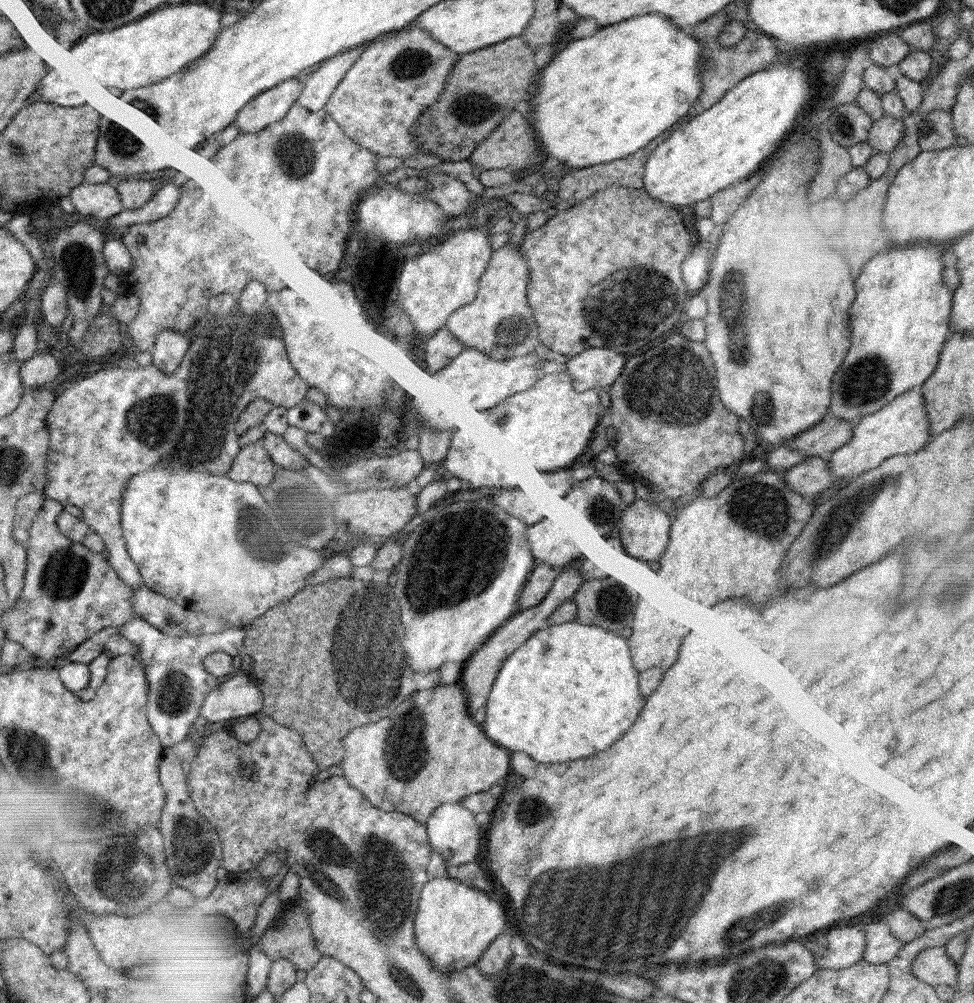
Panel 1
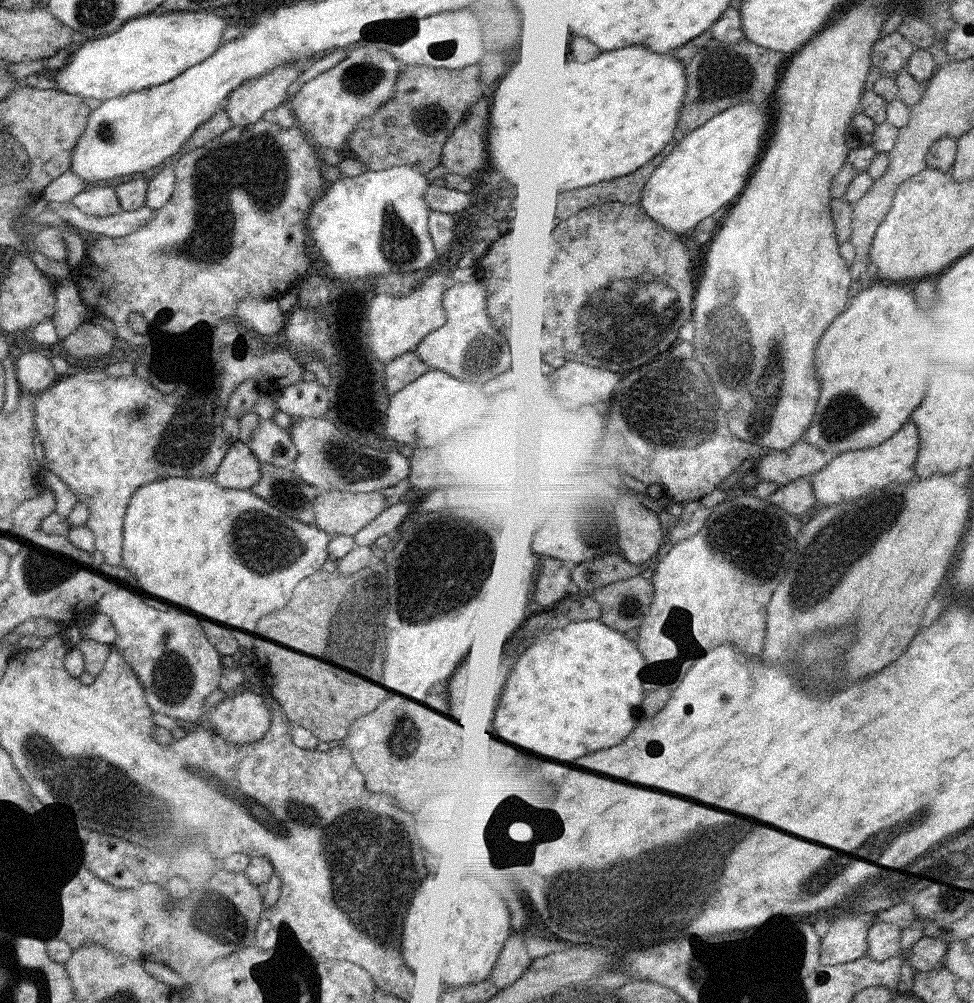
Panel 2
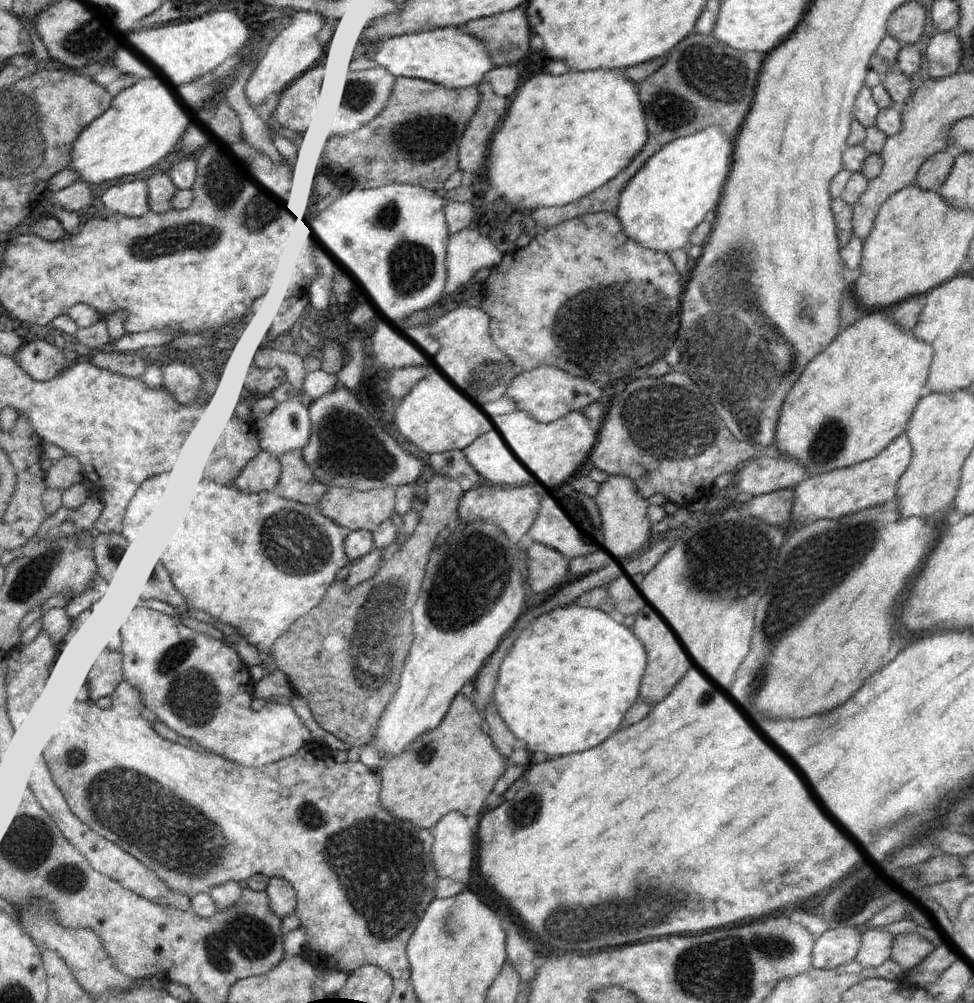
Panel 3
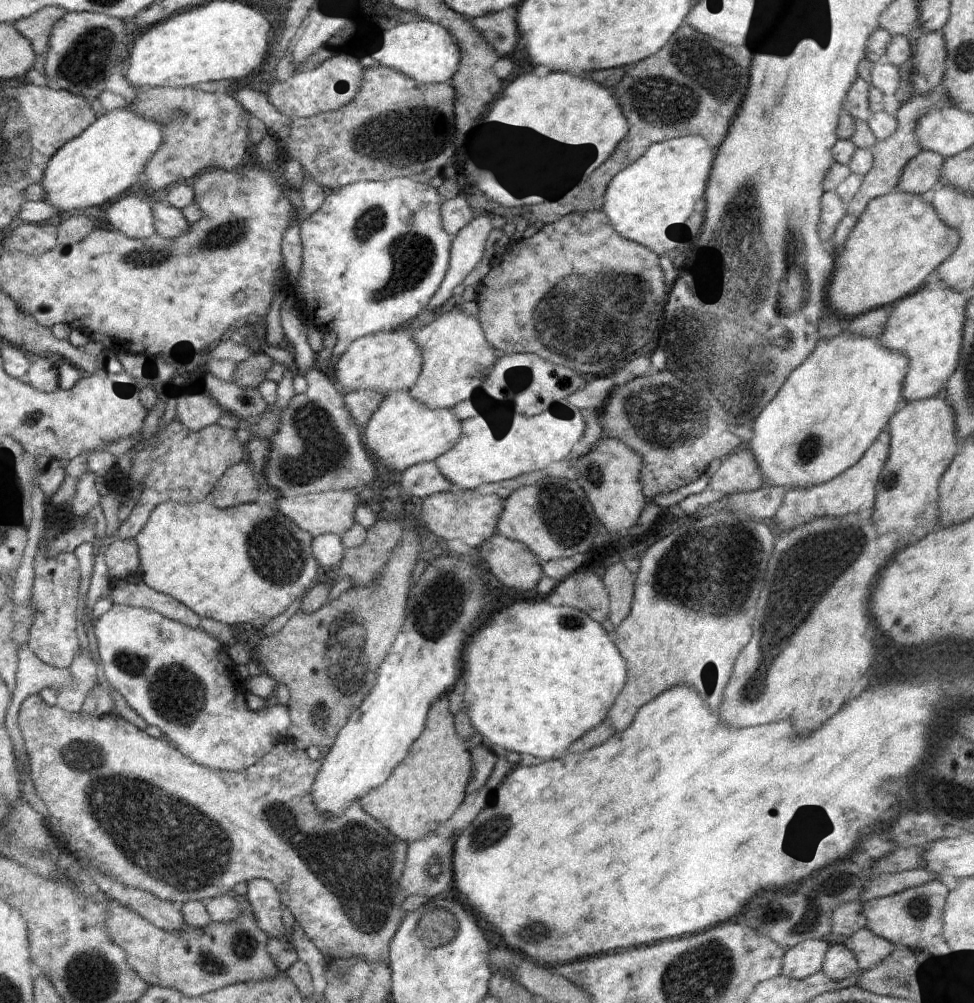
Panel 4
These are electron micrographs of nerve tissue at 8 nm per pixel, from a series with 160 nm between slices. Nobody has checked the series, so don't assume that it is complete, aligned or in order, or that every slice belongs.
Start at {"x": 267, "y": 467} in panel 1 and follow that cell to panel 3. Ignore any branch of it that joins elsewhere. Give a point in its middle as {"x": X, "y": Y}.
{"x": 262, "y": 474}

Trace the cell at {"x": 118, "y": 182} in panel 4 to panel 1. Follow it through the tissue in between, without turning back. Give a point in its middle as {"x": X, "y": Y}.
{"x": 291, "y": 31}

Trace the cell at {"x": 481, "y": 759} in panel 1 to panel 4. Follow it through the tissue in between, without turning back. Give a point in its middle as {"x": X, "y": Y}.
{"x": 430, "y": 787}

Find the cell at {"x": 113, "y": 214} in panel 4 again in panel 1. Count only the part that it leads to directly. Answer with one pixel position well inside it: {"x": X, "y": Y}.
{"x": 104, "y": 202}

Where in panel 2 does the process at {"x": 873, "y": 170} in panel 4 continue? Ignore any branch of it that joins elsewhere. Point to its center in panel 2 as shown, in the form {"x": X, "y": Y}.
{"x": 963, "y": 94}

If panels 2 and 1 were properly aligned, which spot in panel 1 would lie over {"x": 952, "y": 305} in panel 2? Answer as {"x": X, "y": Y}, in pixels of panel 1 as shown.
{"x": 954, "y": 292}

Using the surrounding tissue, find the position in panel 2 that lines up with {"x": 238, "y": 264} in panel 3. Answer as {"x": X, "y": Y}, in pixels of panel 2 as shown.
{"x": 221, "y": 278}

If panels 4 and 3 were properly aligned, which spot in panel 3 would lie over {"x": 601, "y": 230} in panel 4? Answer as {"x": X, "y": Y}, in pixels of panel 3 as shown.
{"x": 607, "y": 240}

